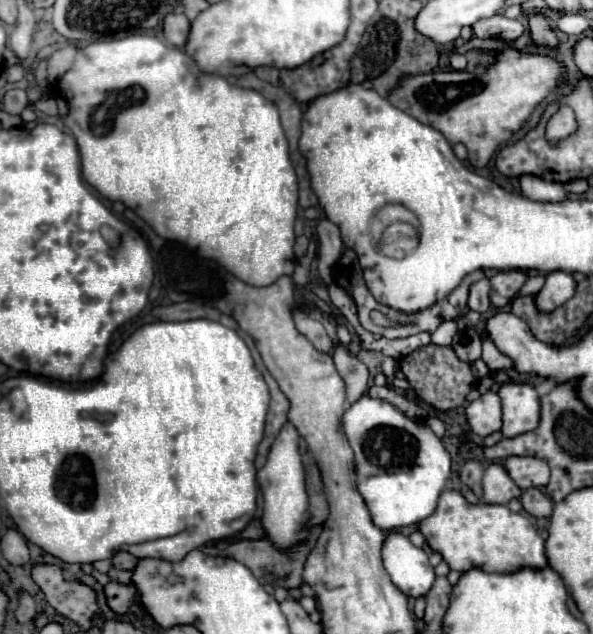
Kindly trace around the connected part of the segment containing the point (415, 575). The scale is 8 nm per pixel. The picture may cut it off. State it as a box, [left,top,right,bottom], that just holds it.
[382,534,436,598]

